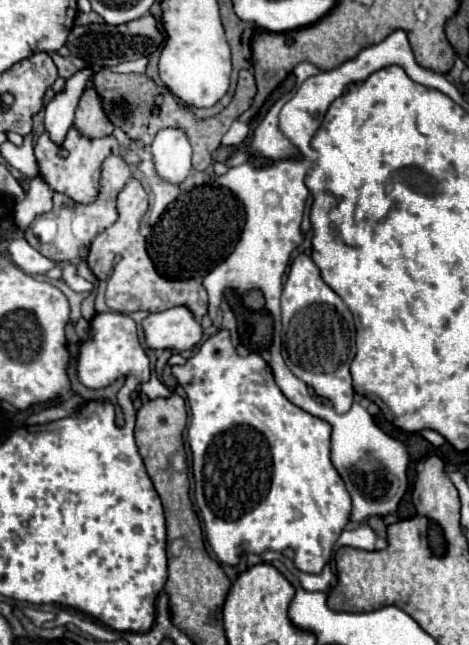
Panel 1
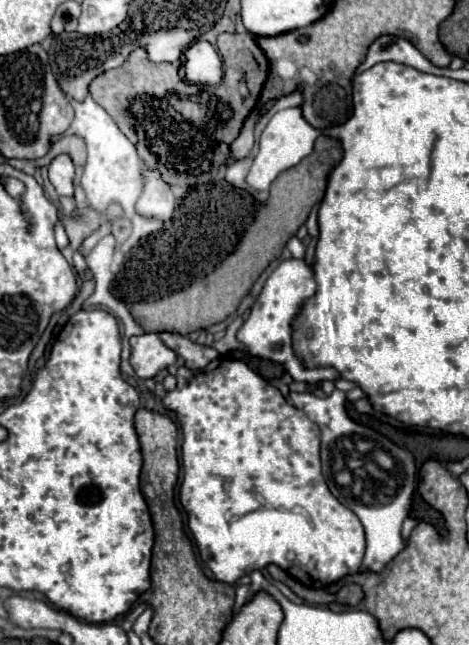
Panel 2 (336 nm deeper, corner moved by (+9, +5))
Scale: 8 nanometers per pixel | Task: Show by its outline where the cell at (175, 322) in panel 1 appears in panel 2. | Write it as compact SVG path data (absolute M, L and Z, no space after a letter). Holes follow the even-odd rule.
M143 333L131 337L131 367L139 379L153 379L161 369L175 363L177 355L159 339L157 333Z

